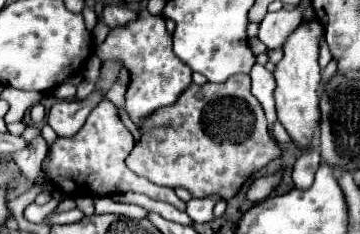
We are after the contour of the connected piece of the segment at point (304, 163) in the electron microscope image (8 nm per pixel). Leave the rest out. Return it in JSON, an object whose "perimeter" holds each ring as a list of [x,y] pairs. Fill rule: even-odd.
{"perimeter":[[[307,149],[299,155],[295,167],[293,167],[293,183],[299,189],[307,189],[313,183],[313,175],[321,163],[321,157],[317,149]]]}

